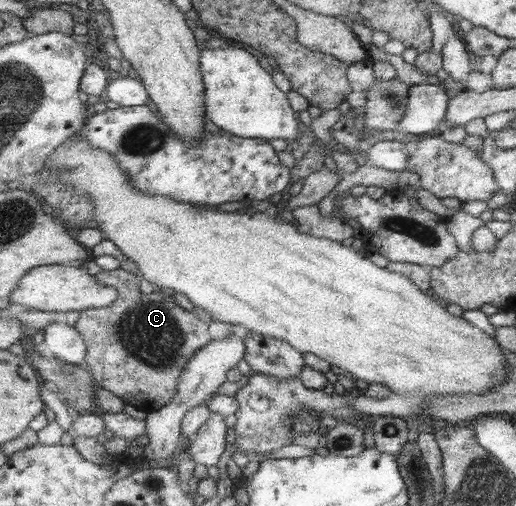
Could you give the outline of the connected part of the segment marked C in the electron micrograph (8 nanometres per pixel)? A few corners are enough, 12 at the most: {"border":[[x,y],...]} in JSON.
{"border":[[141,275],[75,328],[97,385],[147,413],[177,395],[208,323]]}

